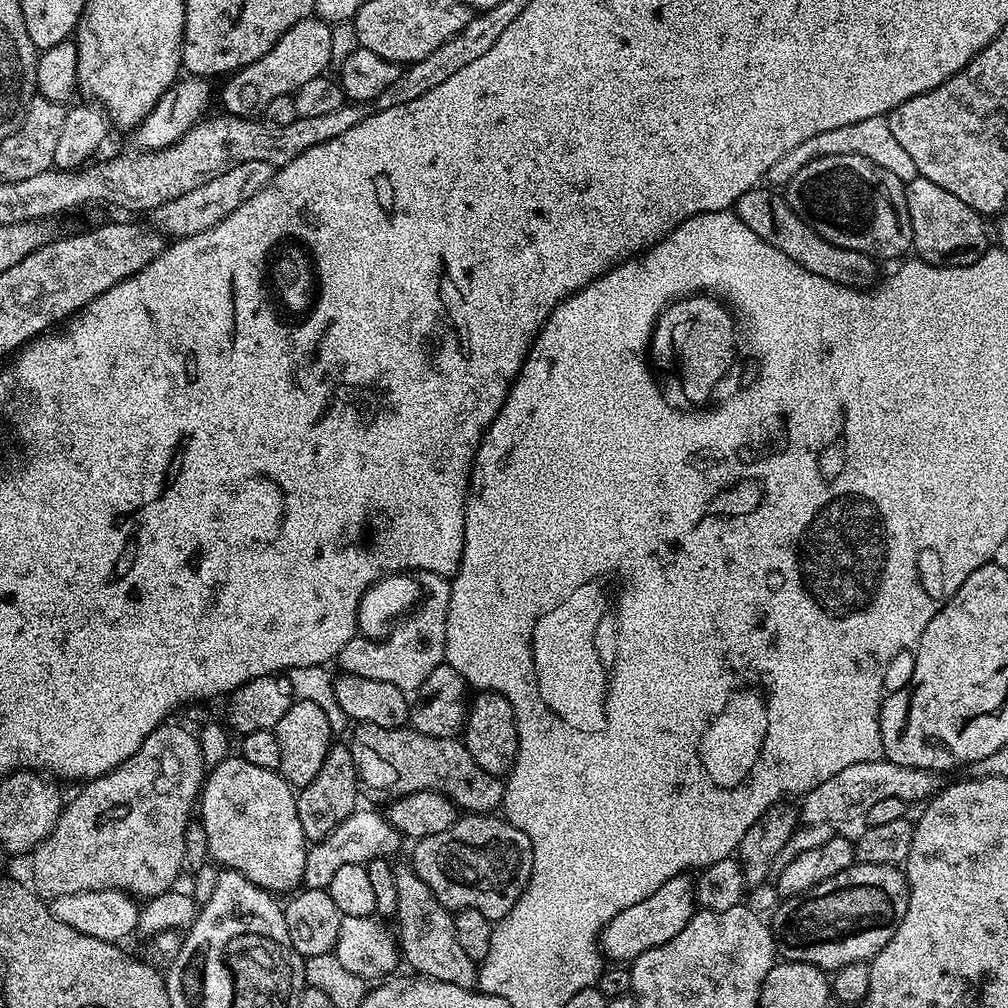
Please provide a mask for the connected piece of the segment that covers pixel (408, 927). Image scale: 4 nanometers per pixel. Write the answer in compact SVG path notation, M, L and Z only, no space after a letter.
M411 866L396 868L396 885L398 906L394 923L400 927L398 947L403 963L408 963L416 974L429 980L446 982L459 988L475 989L478 984L478 964L464 953L458 942L458 934L454 934L453 913L444 908L438 898L434 898L430 886L426 886L426 882L418 878Z

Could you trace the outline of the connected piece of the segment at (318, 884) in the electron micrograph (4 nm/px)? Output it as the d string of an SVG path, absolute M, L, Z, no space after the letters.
M361 807L352 812L342 826L338 826L324 840L317 840L309 847L303 883L309 888L327 888L334 873L347 864L367 865L372 860L392 858L400 848L402 837L399 830L390 823L383 811L371 812Z

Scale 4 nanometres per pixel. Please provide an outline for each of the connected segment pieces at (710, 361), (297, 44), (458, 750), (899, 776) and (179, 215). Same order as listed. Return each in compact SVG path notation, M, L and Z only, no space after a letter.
M688 300L688 304L676 304L664 320L660 320L660 332L656 332L656 356L660 360L680 360L680 376L684 376L684 392L692 400L704 400L712 380L724 372L728 356L732 356L732 324L724 316L724 308L716 308L712 300Z
M315 15L294 22L258 62L250 62L250 66L239 68L223 81L224 89L218 92L218 104L224 107L221 109L229 116L256 118L274 98L293 95L304 83L310 82L310 78L325 75L332 60L332 32L333 25Z
M362 724L355 729L357 732L350 739L350 747L354 754L356 763L356 775L359 783L364 784L376 796L388 796L395 798L414 794L422 790L431 792L441 792L443 796L449 796L457 809L468 814L492 814L504 803L505 781L501 777L484 772L474 758L470 758L470 750L456 738L447 740L446 738L434 738L421 732L413 732L411 727L403 728L383 728L373 724Z
M887 758L874 762L854 762L846 770L838 770L834 778L826 778L809 792L803 793L798 804L798 816L804 824L848 824L851 820L867 817L870 806L875 806L881 798L902 798L906 806L927 802L945 787L946 780L941 773L931 772L914 766L898 766Z
M242 162L238 166L226 170L226 174L182 194L182 198L174 198L155 208L150 213L151 227L168 238L200 234L202 230L208 230L210 226L216 226L218 222L222 222L222 218L234 214L234 210L238 210L238 206L242 206L242 202L246 202L255 192L265 188L271 182L273 175L274 169L271 164Z

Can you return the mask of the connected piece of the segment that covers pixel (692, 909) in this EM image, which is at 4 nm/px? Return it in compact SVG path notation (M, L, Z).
M684 874L670 878L666 882L662 882L662 886L658 890L654 890L654 894L650 894L650 898L642 898L642 902L634 902L634 906L622 910L622 914L615 916L600 934L598 943L601 953L607 959L609 956L612 959L609 961L612 962L631 962L638 959L646 950L650 950L654 946L662 946L662 942L670 942L670 938L674 938L674 934L680 933L682 926L686 926L686 922L690 922L690 918L698 910L694 884L691 879L688 879L689 877Z

